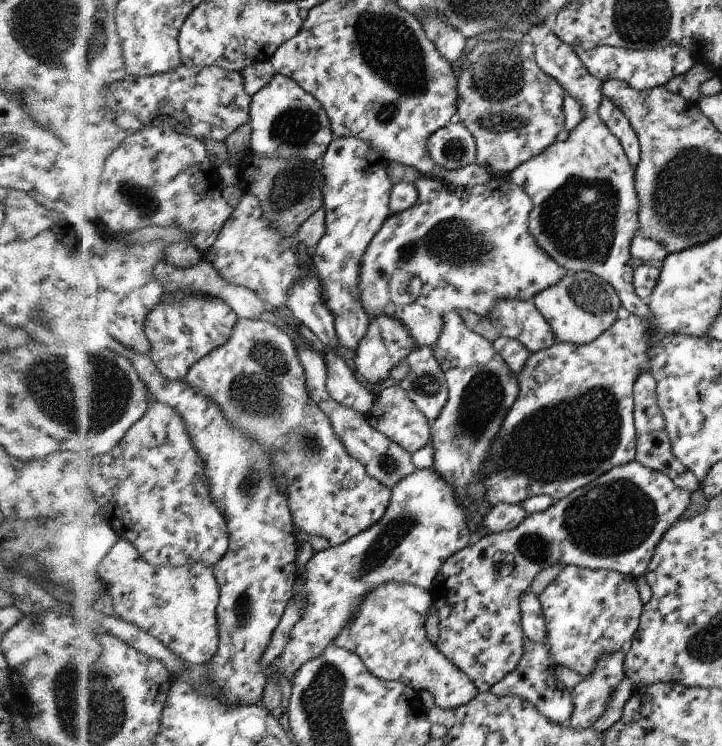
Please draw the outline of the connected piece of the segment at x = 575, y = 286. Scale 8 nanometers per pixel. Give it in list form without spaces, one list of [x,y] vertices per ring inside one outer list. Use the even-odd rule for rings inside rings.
[[[568,272],[557,285],[542,290],[531,301],[549,321],[557,342],[572,342],[582,346],[590,344],[614,324],[618,318],[620,300],[613,286],[602,277],[590,272]]]

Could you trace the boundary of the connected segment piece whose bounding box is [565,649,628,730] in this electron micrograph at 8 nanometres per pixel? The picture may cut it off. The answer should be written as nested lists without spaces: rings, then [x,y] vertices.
[[[627,649],[618,650],[614,654],[606,654],[597,663],[593,674],[584,677],[571,689],[574,712],[572,718],[565,724],[574,730],[592,727],[594,722],[601,720],[617,686],[628,676],[625,670]]]

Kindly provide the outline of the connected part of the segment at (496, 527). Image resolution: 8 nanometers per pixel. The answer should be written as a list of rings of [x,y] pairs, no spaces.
[[[498,503],[482,520],[483,535],[489,535],[504,530],[512,530],[520,525],[528,515],[520,504]]]

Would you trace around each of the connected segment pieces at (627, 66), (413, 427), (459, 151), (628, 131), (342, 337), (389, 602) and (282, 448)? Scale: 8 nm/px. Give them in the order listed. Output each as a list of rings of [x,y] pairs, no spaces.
[[[577,46],[574,48],[578,58],[586,70],[603,83],[610,79],[628,82],[634,90],[650,90],[656,87],[665,86],[672,78],[680,74],[686,74],[695,61],[691,51],[682,46],[656,47],[642,50],[632,50],[611,46],[599,46],[596,49],[584,50]]]
[[[400,385],[384,388],[378,394],[378,400],[374,401],[370,414],[364,416],[378,431],[388,435],[390,439],[398,443],[398,446],[405,447],[411,454],[428,445],[432,438],[429,419]]]
[[[458,119],[437,130],[429,138],[430,155],[438,166],[459,169],[472,166],[477,160],[477,142],[473,133]]]
[[[604,98],[601,101],[600,116],[602,122],[621,140],[630,162],[637,166],[641,153],[638,136],[621,107],[612,98]]]
[[[350,137],[333,139],[321,162],[326,176],[324,202],[328,228],[321,245],[313,252],[313,259],[324,284],[326,306],[333,311],[338,344],[354,350],[364,340],[373,318],[360,302],[360,266],[365,265],[365,254],[373,238],[393,216],[390,207],[393,184],[386,172],[389,160],[369,142]]]
[[[386,582],[365,597],[357,614],[350,618],[350,624],[345,630],[334,638],[333,644],[354,651],[354,654],[359,655],[368,669],[378,678],[389,682],[406,683],[406,686],[410,686],[412,690],[417,690],[419,693],[430,692],[435,706],[454,710],[473,701],[479,691],[469,675],[454,666],[454,663],[446,658],[434,643],[430,642],[425,622],[429,618],[431,608],[433,608],[433,599],[430,591],[408,582]]]
[[[270,317],[260,319],[241,318],[234,338],[220,349],[202,359],[190,370],[185,380],[198,394],[208,396],[218,402],[234,426],[248,432],[248,436],[266,450],[274,454],[276,480],[290,495],[290,508],[293,510],[297,528],[312,536],[324,536],[331,546],[336,546],[368,530],[385,516],[393,492],[378,482],[346,450],[340,436],[333,429],[332,420],[325,410],[313,399],[309,388],[309,376],[296,335],[280,320]]]

